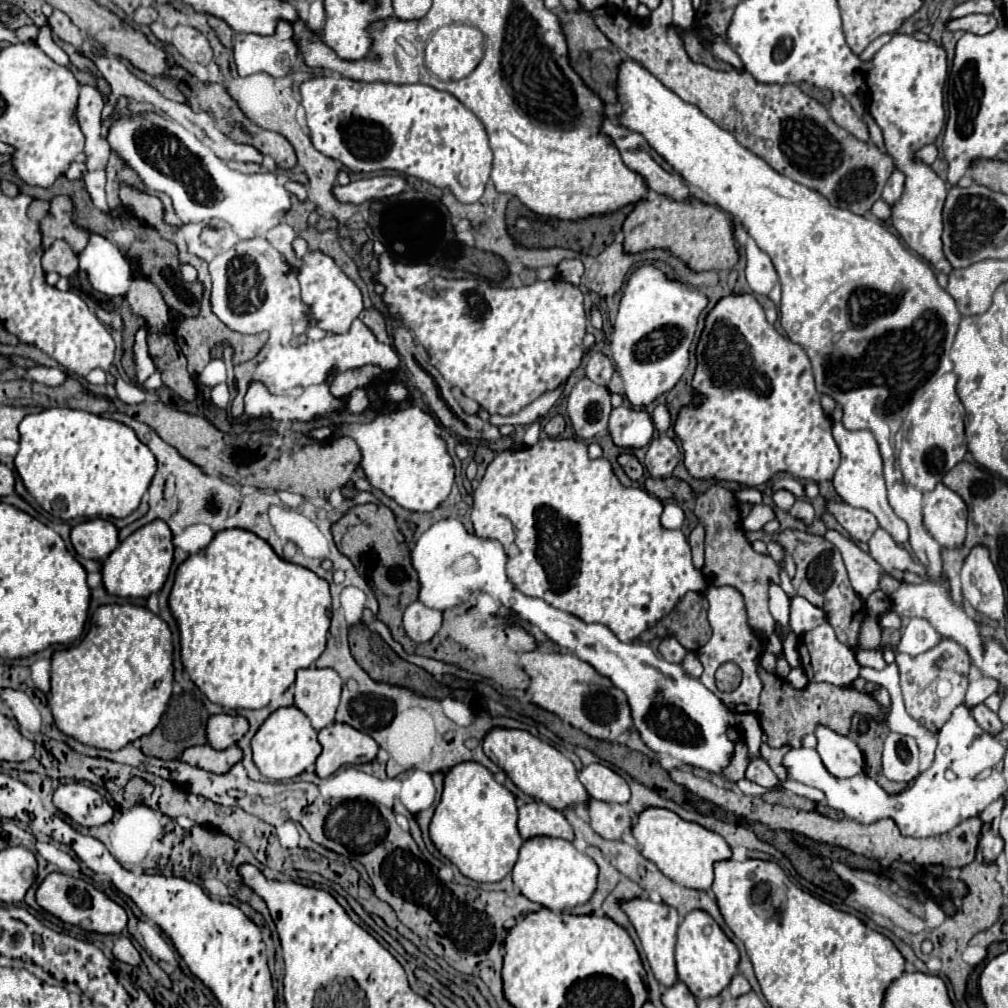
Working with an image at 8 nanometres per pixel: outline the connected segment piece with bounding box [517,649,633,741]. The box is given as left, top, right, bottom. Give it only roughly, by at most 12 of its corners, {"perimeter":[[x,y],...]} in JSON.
{"perimeter":[[523,653],[531,703],[595,739],[633,725],[625,693],[571,653]]}

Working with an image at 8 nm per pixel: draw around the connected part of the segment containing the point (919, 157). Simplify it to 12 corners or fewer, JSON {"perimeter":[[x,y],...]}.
{"perimeter":[[925,145],[913,155],[913,161],[931,165],[937,159],[937,147]]}

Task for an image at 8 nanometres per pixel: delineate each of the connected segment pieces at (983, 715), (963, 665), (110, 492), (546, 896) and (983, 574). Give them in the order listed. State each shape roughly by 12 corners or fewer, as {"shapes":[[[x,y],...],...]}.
{"shapes":[[[985,705],[973,709],[977,725],[991,735],[1003,731],[997,713]],[[953,639],[895,653],[907,713],[937,733],[965,699],[969,653]],[[45,409],[15,469],[53,517],[131,515],[157,471],[119,421]],[[533,837],[513,883],[565,911],[591,899],[597,863],[569,841]],[[973,547],[961,569],[963,599],[993,621],[1006,600],[989,551]]]}

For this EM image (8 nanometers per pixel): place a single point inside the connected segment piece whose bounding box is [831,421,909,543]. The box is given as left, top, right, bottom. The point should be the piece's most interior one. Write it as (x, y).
(859, 481)

